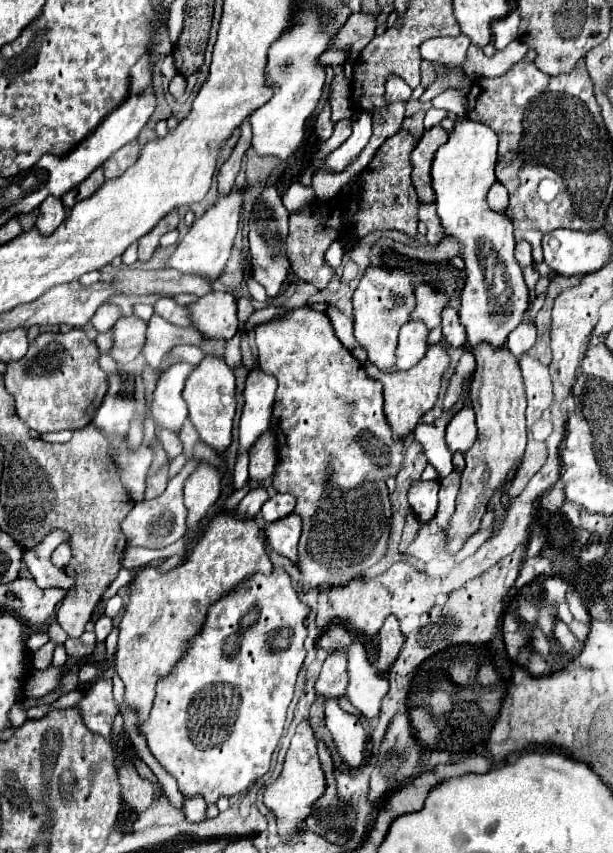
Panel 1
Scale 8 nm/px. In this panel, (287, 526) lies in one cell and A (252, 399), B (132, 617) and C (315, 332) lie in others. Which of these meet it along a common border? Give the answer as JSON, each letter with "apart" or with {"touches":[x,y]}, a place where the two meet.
{"A":"apart","B":{"touches":[263,536]},"C":{"touches":[300,534]}}

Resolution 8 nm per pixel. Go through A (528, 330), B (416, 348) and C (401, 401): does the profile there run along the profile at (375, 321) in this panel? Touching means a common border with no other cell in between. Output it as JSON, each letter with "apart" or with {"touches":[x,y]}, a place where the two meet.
{"A":"apart","B":{"touches":[397,343]},"C":{"touches":[378,368]}}

